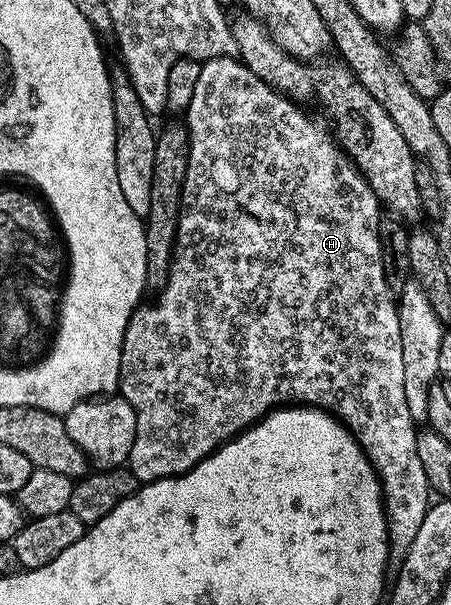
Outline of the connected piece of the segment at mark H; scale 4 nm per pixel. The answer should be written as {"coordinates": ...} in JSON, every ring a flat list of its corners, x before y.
{"coordinates":[[236,56,213,57,202,64,195,95,191,95,191,103,183,114,184,124,189,131,189,162,169,278,164,289,156,294,157,302,154,305,142,303,137,306,123,335,119,393,127,399,127,403,131,403,137,424,127,467,141,483,178,477,214,453,226,441,233,440,238,433,260,421,266,413,286,405,311,405,324,409,353,432,354,439,361,444,361,450,369,457,369,462,381,478,385,519,389,522,389,547,392,556,401,559,409,552,411,543,415,543,419,527,423,527,423,519,431,504,431,490,427,471,423,471,423,463,419,463,419,429,407,407,407,395,403,392,403,339,399,339,395,293,383,275,383,255,379,251,377,234,379,202,365,178,337,144,332,132,293,105,296,104,290,98,263,83,263,79,259,79,259,75,251,72]]}

